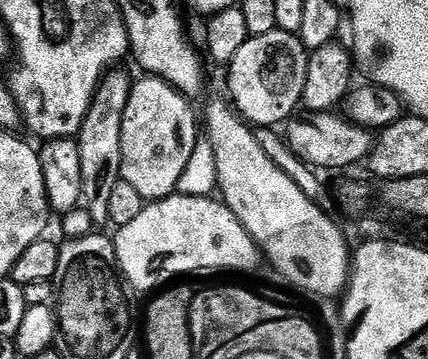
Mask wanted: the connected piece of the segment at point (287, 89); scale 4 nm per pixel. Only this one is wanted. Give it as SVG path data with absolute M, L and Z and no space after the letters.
M284 29L266 32L266 36L249 36L246 44L238 48L238 56L234 56L227 67L231 105L238 111L240 118L253 127L279 127L297 113L304 101L310 52L293 31L291 34Z

